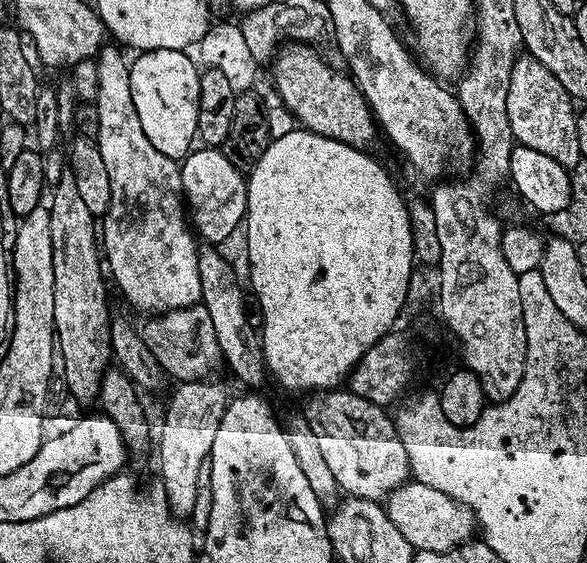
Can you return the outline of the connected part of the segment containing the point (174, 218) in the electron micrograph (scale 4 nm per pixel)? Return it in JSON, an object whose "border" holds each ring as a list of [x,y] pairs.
{"border":[[[105,45],[100,48],[96,59],[98,93],[94,102],[100,124],[95,140],[100,146],[102,162],[106,164],[106,173],[110,177],[110,205],[102,216],[102,255],[110,272],[111,282],[113,279],[120,286],[120,291],[128,298],[130,306],[148,311],[144,313],[194,307],[200,303],[202,293],[202,281],[198,281],[200,251],[196,247],[193,228],[186,218],[180,163],[154,149],[150,137],[142,133],[142,121],[138,121],[138,109],[134,109],[134,97],[131,96],[130,63],[120,56],[119,50],[121,51],[119,46]]]}

